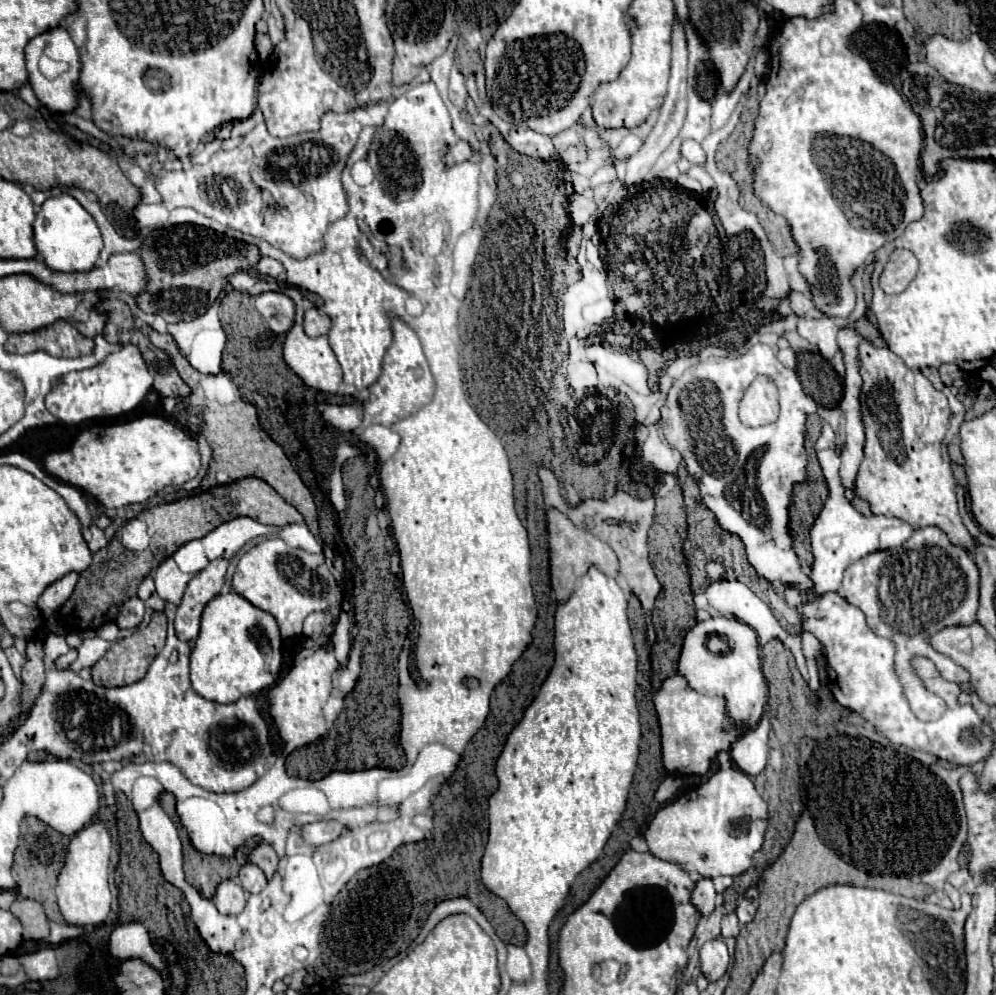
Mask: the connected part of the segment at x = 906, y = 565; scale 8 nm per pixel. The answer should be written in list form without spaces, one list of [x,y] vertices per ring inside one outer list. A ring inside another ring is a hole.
[[[919,528],[901,548],[879,550],[853,562],[845,570],[843,588],[845,600],[867,616],[869,628],[877,636],[895,644],[895,672],[903,684],[905,698],[913,714],[921,720],[937,720],[947,704],[925,688],[923,680],[913,670],[911,660],[915,656],[925,656],[937,666],[945,680],[957,684],[971,680],[965,668],[957,666],[949,656],[937,652],[927,640],[941,628],[969,626],[977,620],[975,612],[979,602],[979,576],[973,558],[963,548],[951,544],[945,532],[939,528]],[[921,586],[925,586],[925,594],[921,592]]]

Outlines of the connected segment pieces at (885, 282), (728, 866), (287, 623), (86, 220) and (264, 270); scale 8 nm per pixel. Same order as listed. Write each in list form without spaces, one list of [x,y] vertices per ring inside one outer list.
[[[895,250],[889,256],[889,262],[881,274],[879,284],[887,294],[899,294],[911,284],[911,280],[917,274],[917,268],[919,268],[919,260],[913,256],[913,252]]]
[[[721,768],[707,780],[707,784],[694,788],[678,797],[675,802],[669,802],[663,808],[659,808],[659,812],[647,826],[645,840],[653,856],[679,864],[687,872],[697,872],[703,878],[739,876],[751,866],[753,854],[761,848],[765,828],[767,804],[757,794],[749,776],[745,776],[745,772],[741,772],[739,768]]]
[[[269,538],[245,552],[233,574],[233,590],[253,606],[273,614],[283,638],[299,636],[303,620],[315,610],[335,604],[337,584],[325,566],[325,558],[307,550],[291,548],[281,538]]]
[[[69,194],[47,198],[33,222],[37,252],[45,258],[45,264],[57,272],[87,272],[95,266],[95,260],[103,248],[101,232],[91,214]]]
[[[261,258],[261,262],[257,264],[257,270],[259,270],[261,274],[273,276],[273,278],[277,278],[279,274],[283,274],[283,272],[285,272],[283,264],[281,264],[281,262],[277,262],[277,260],[273,260],[273,258]]]

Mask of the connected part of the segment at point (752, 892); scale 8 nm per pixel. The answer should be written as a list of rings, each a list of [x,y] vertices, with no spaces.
[[[749,888],[743,896],[743,900],[739,902],[737,906],[737,916],[739,916],[739,922],[741,924],[749,924],[757,912],[757,906],[759,906],[759,894],[757,894],[757,888]]]

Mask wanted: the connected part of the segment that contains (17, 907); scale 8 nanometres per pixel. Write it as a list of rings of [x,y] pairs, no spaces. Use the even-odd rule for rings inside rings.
[[[17,898],[11,904],[11,912],[21,920],[25,940],[47,940],[49,938],[49,920],[45,916],[43,906],[37,900]]]

